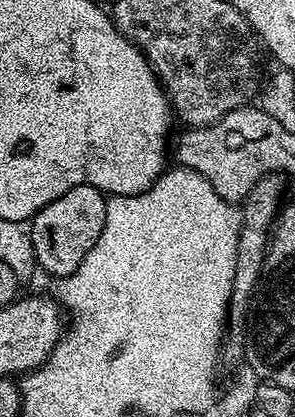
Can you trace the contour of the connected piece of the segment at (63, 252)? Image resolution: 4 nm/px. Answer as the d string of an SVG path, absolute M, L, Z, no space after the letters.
M88 184L73 186L65 190L61 198L49 202L49 206L29 221L36 265L54 278L72 276L77 266L81 266L85 254L93 250L97 238L101 238L106 209L107 196Z

